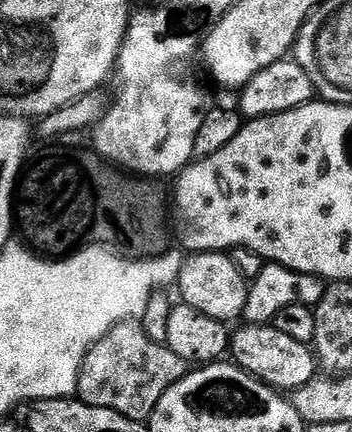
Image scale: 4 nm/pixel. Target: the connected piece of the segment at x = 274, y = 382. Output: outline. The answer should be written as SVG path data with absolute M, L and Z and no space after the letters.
M274 323L270 325L240 324L240 329L230 334L229 357L234 364L252 375L270 389L294 394L295 390L305 387L305 383L316 376L317 362L312 346L306 341L298 341L277 331Z

